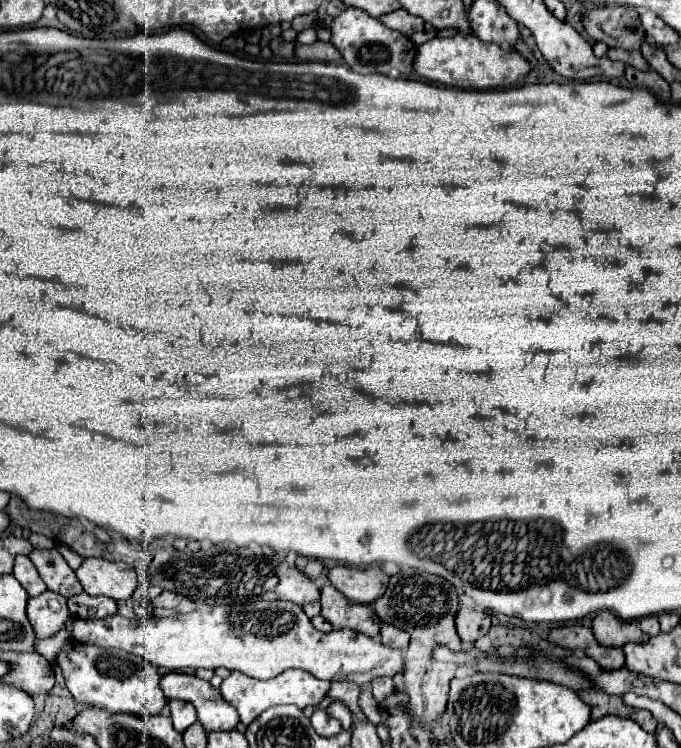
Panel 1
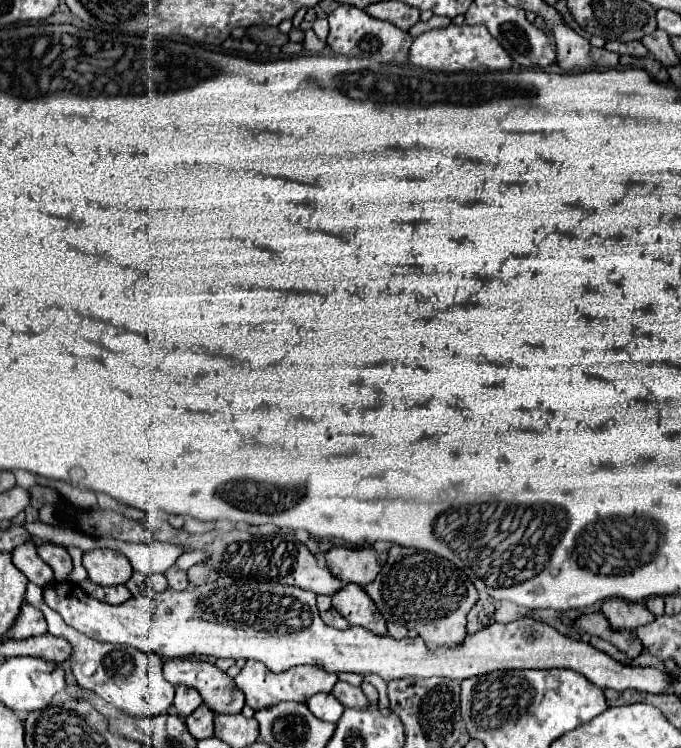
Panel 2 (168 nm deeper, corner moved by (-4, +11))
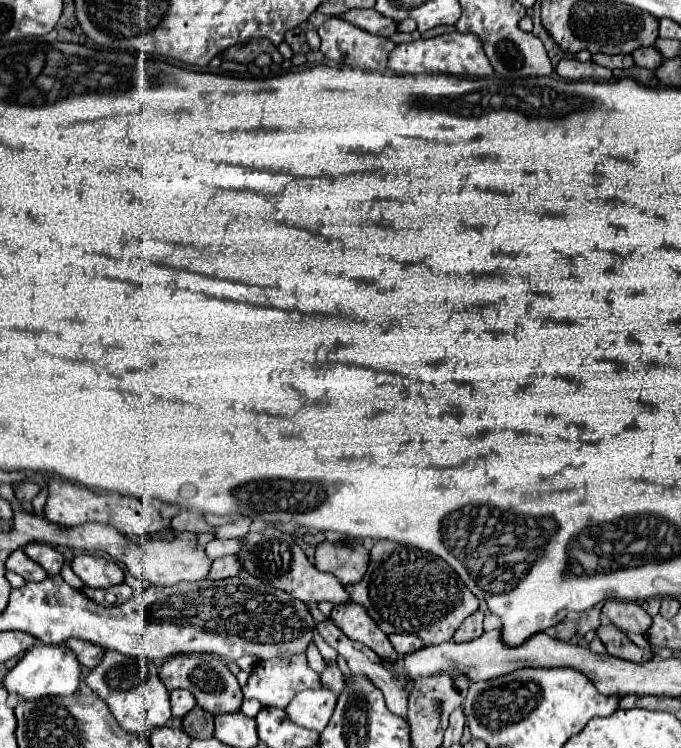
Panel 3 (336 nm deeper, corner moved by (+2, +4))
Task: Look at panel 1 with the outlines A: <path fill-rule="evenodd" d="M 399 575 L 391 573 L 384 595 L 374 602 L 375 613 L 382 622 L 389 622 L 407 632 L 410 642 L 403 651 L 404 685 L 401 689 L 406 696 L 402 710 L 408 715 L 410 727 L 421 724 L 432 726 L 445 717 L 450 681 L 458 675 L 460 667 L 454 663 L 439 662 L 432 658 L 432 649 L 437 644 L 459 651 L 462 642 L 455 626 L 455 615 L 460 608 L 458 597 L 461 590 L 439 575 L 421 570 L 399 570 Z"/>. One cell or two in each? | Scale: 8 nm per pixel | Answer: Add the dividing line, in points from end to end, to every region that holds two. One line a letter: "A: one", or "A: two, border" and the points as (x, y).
A: one

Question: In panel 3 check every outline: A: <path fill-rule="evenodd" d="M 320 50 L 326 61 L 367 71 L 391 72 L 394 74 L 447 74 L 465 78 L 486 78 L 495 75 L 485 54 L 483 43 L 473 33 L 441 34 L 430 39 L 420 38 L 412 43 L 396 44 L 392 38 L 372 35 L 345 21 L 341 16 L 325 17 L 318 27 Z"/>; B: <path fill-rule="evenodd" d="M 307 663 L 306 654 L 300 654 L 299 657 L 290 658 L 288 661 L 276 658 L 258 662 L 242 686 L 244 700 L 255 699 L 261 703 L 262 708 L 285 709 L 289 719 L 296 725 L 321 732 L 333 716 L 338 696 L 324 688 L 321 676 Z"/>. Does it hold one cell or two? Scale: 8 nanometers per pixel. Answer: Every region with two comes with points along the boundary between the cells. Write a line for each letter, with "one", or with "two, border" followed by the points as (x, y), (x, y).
A: two, border (397, 44), (387, 57), (387, 68), (389, 70)
B: two, border (323, 688), (301, 690), (288, 703), (285, 709)

